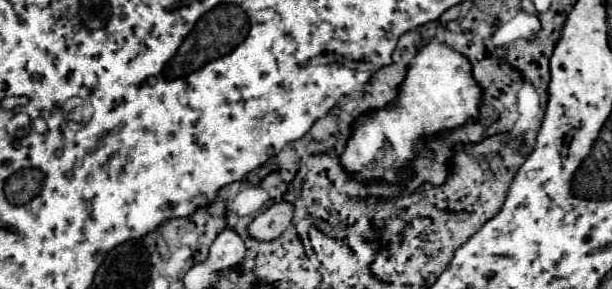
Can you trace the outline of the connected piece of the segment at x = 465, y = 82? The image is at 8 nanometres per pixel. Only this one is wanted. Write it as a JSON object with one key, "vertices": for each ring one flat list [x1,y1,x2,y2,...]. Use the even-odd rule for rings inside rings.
{"vertices":[[431,42,417,52,409,66,397,102,373,114,365,114,353,124,355,132,341,154,341,164,355,180,383,178,387,182,403,182,411,176,407,166,415,158,421,136,477,120,479,100,481,88,473,80,469,60,447,44]]}

